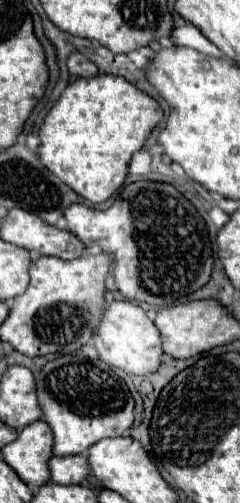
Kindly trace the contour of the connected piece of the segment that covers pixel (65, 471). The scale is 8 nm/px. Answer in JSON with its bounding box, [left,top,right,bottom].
[49,455,89,485]

